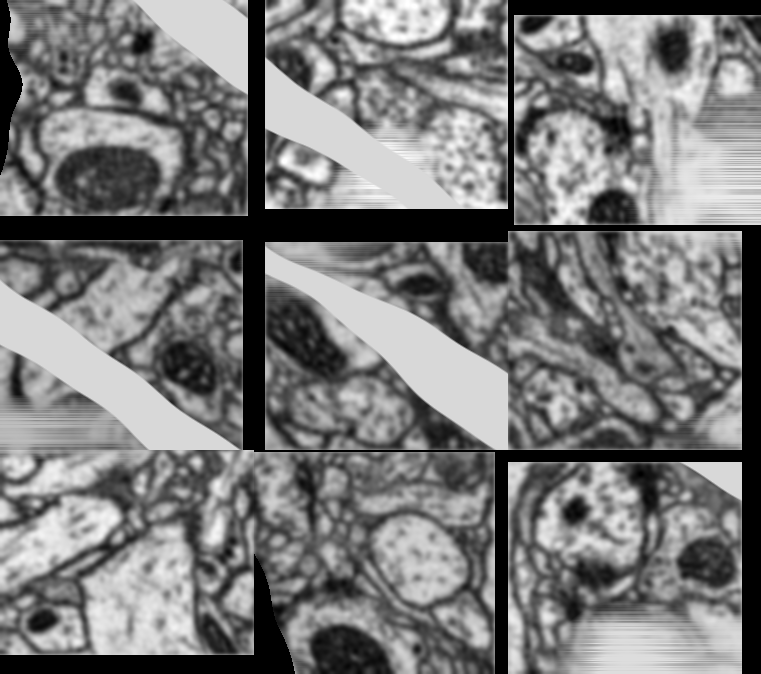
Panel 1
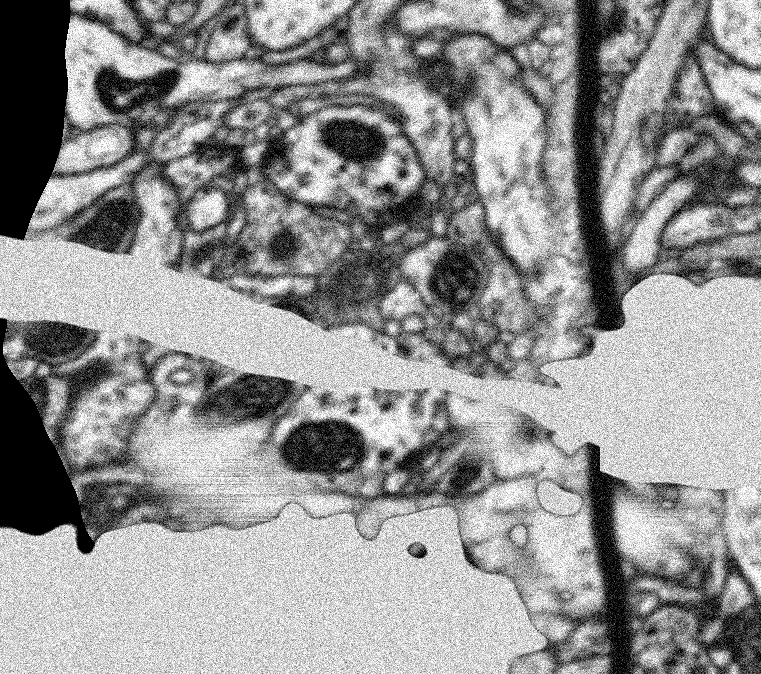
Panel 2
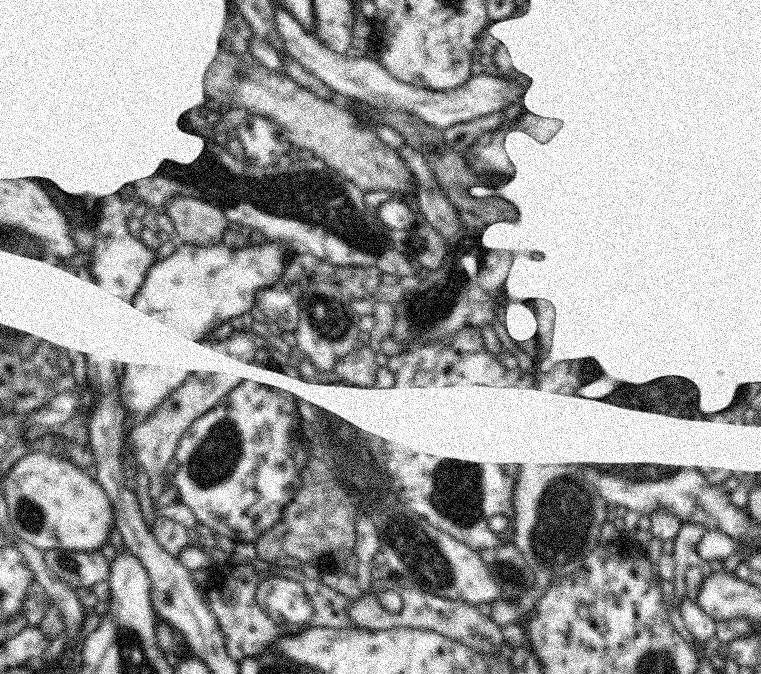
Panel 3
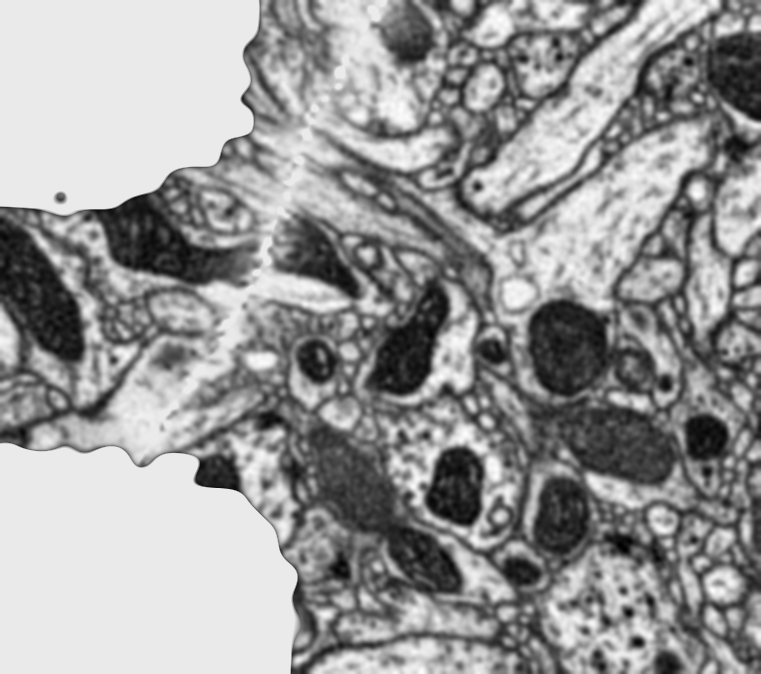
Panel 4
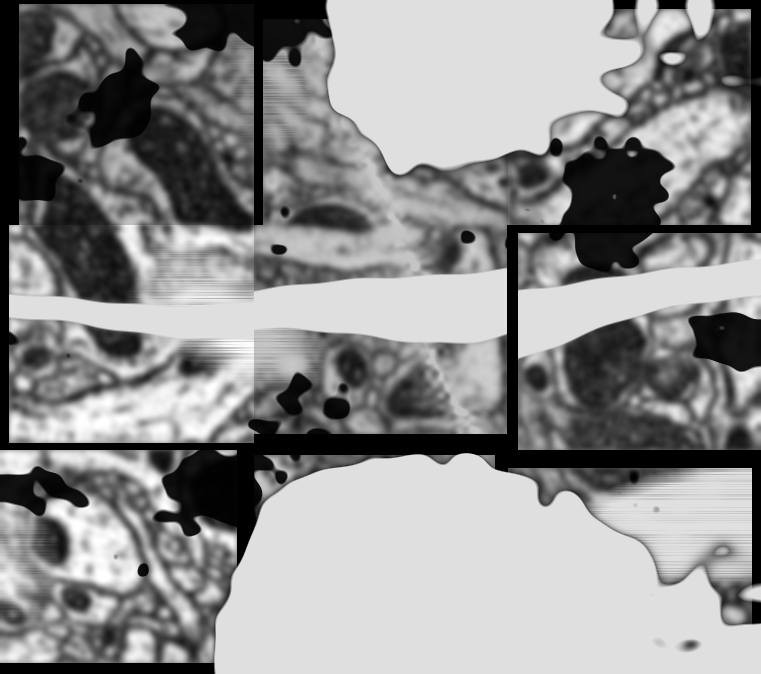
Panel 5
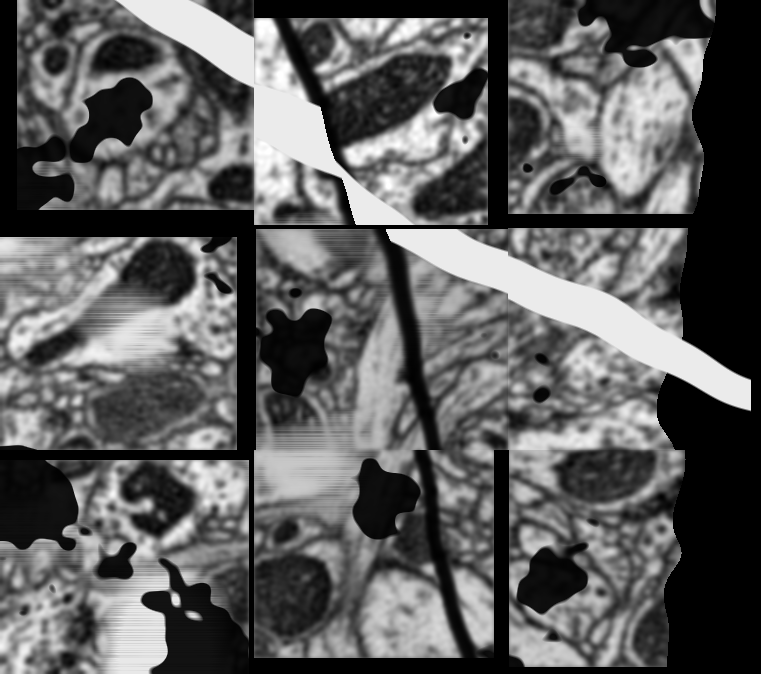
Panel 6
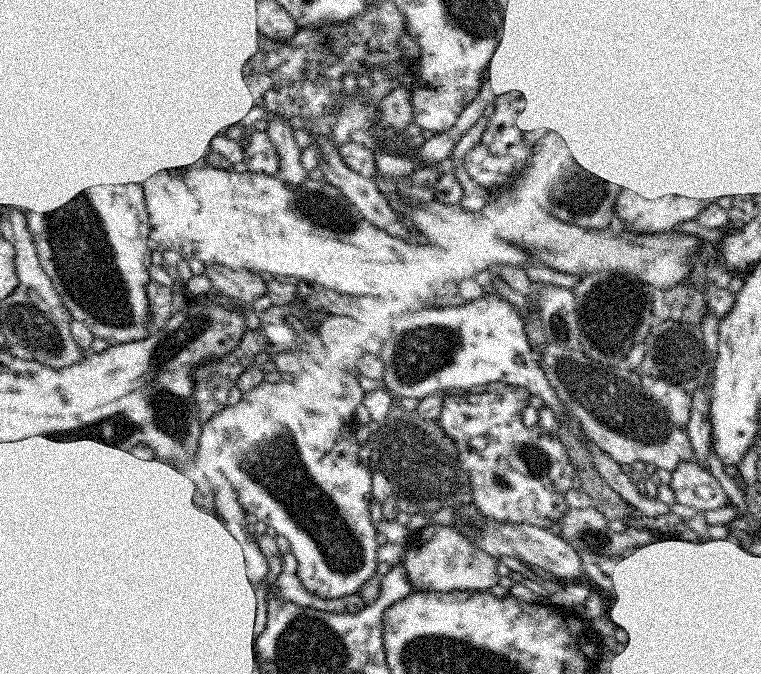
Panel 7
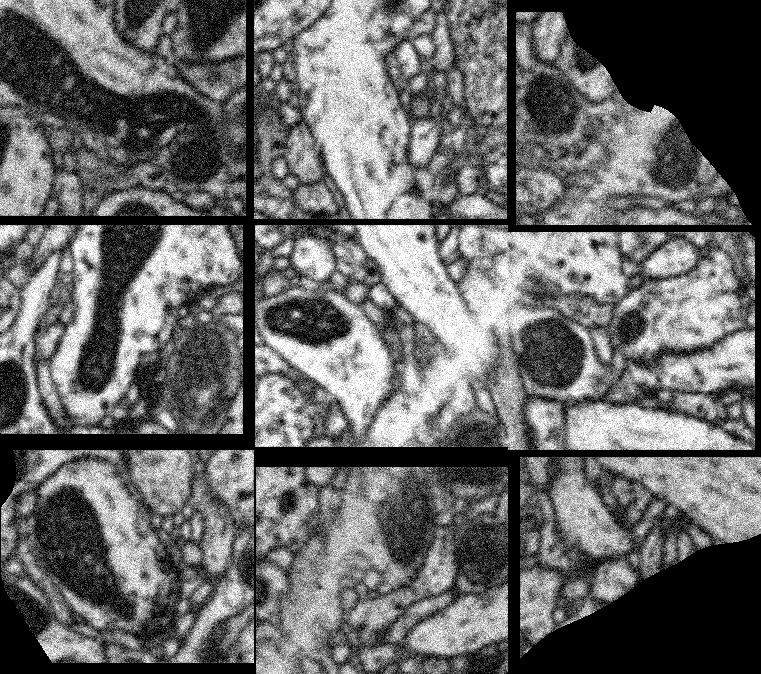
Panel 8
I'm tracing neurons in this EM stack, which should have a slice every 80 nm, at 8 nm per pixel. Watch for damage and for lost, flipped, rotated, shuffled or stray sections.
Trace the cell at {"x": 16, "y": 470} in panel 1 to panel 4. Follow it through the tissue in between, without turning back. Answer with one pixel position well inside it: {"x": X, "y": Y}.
{"x": 486, "y": 83}

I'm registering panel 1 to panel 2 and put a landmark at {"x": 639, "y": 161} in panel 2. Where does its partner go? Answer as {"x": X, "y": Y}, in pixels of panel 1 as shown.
{"x": 540, "y": 333}

